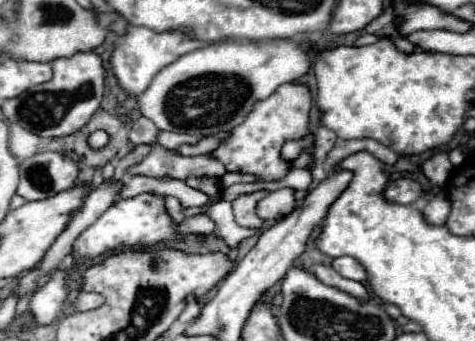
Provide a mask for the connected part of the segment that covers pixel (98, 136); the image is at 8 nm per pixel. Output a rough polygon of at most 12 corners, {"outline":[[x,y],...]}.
{"outline":[[95,130],[87,136],[91,148],[105,148],[109,136],[103,130]]}

